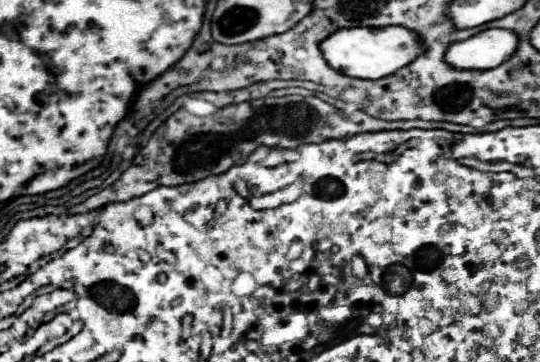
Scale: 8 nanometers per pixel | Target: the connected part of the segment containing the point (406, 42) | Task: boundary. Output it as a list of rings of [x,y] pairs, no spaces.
[[[385,26],[385,28],[349,28],[337,30],[325,42],[321,42],[321,50],[325,60],[337,72],[361,78],[361,80],[379,80],[391,76],[403,66],[411,64],[419,54],[423,54],[423,42],[419,42],[419,34],[407,30],[403,26]]]

